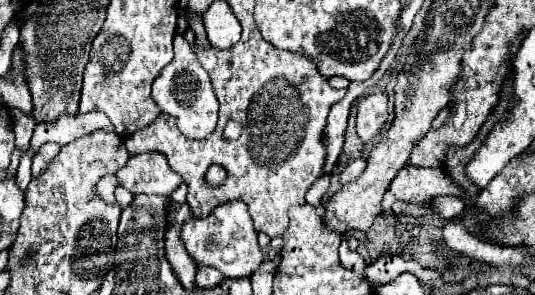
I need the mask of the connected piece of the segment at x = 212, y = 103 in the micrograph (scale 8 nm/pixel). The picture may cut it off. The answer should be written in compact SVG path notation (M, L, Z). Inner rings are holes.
M175 35L173 49L175 49L173 61L161 71L161 75L153 83L153 99L163 113L173 115L177 119L177 127L185 137L205 139L215 131L217 125L217 111L219 111L217 97L211 89L207 71L201 67L201 63L193 53L193 47L183 39L183 35Z

